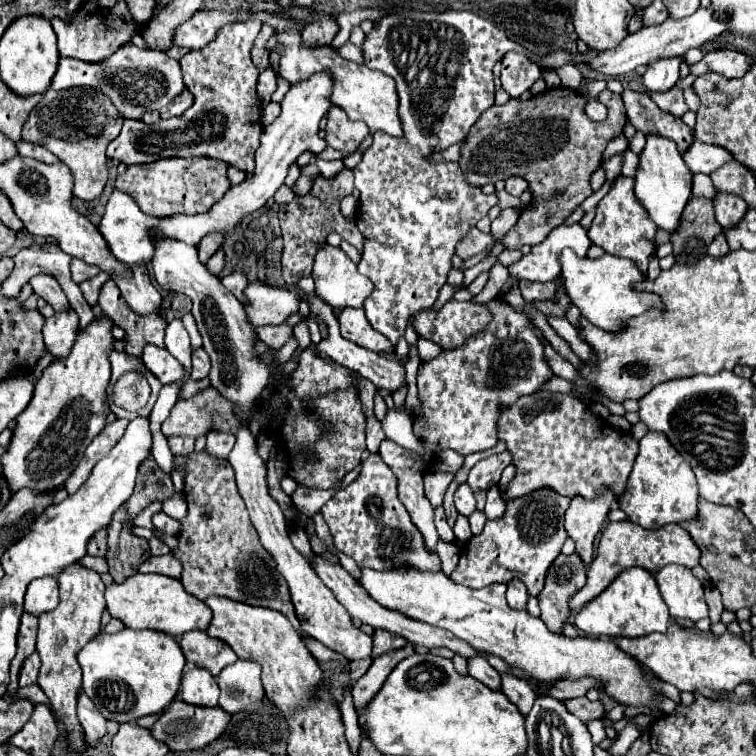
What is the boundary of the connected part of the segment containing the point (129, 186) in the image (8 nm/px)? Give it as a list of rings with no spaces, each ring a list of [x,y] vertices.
[[[205,156],[191,158],[167,158],[151,164],[133,164],[115,182],[117,190],[131,192],[139,202],[139,208],[151,216],[171,216],[171,214],[195,214],[207,212],[223,194],[231,188],[227,178],[227,164],[223,160],[213,160]]]

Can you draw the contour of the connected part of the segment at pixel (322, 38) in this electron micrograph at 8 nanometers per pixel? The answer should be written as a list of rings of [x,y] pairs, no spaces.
[[[317,20],[315,24],[307,24],[307,28],[303,28],[303,44],[307,48],[315,48],[315,46],[329,46],[331,40],[335,38],[335,20]]]

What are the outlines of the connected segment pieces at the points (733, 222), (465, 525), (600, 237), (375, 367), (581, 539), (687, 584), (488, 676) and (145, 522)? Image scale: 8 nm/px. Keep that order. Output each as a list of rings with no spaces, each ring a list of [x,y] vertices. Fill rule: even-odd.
[[[717,192],[715,194],[715,216],[719,220],[719,224],[729,230],[735,228],[747,214],[749,206],[735,194],[725,194],[725,192]]]
[[[459,516],[457,518],[457,522],[455,522],[455,526],[453,526],[453,532],[455,532],[455,536],[457,536],[457,540],[463,540],[463,542],[467,542],[473,534],[471,534],[471,530],[469,530],[469,520],[467,520],[467,516]]]
[[[619,174],[615,178],[611,190],[597,204],[597,214],[589,228],[589,236],[591,236],[591,242],[601,246],[607,254],[625,256],[625,258],[633,260],[639,266],[639,270],[647,272],[647,264],[655,252],[653,238],[655,238],[657,228],[655,228],[655,224],[651,224],[647,212],[643,212],[643,206],[635,200],[633,184],[635,184],[635,180],[629,176]]]
[[[311,276],[299,280],[297,288],[307,296],[307,304],[309,304],[309,308],[311,308],[311,310],[309,310],[309,320],[323,322],[323,324],[327,326],[327,336],[319,342],[319,350],[321,350],[323,354],[327,354],[333,362],[343,364],[343,366],[347,366],[347,368],[351,368],[351,370],[363,374],[363,378],[371,380],[371,382],[373,382],[377,388],[381,388],[381,390],[391,390],[391,392],[395,392],[395,390],[405,382],[405,368],[403,368],[401,362],[389,360],[389,358],[385,358],[385,356],[381,356],[381,354],[377,354],[377,352],[373,352],[373,350],[361,348],[361,346],[357,346],[355,342],[345,340],[345,338],[341,336],[341,332],[339,332],[339,320],[337,320],[335,312],[315,294],[315,286],[313,286],[313,278],[311,278]]]
[[[603,490],[599,496],[587,500],[583,496],[575,496],[571,500],[571,506],[565,512],[565,526],[567,534],[575,540],[575,552],[583,558],[583,562],[589,566],[593,560],[593,542],[599,534],[607,512],[611,510],[611,504],[615,504],[615,492]]]
[[[667,564],[659,572],[655,572],[655,580],[673,618],[689,618],[693,622],[709,618],[709,606],[705,602],[703,586],[689,568]]]
[[[473,656],[469,658],[469,664],[467,664],[467,670],[473,678],[477,678],[479,682],[487,684],[489,688],[493,690],[499,690],[499,684],[501,684],[501,674],[487,662],[485,656]]]
[[[155,502],[155,504],[149,504],[149,508],[145,508],[143,512],[139,513],[135,518],[134,526],[152,527],[152,516],[156,513],[161,512],[161,502]]]

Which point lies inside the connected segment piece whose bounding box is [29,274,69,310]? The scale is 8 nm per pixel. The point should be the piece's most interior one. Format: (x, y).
(45, 285)

